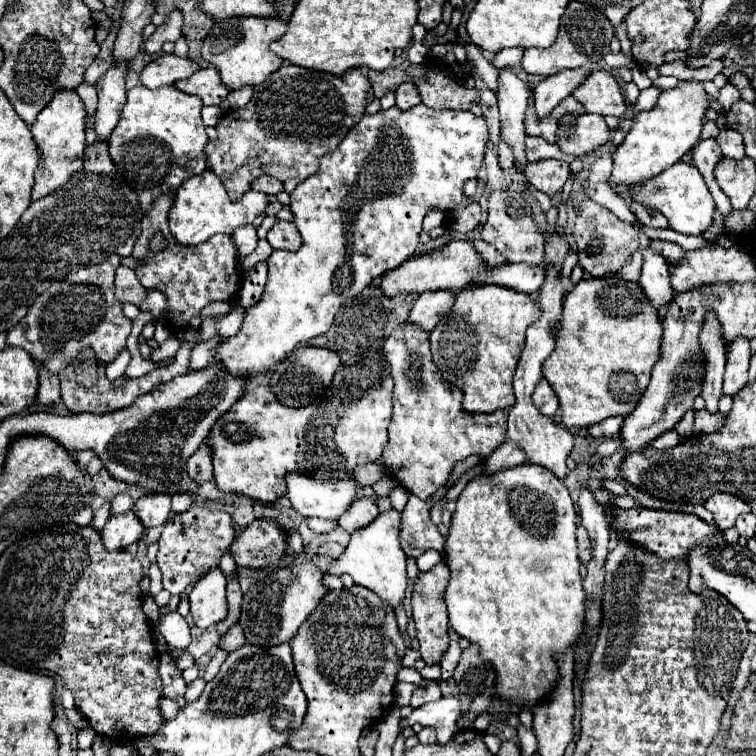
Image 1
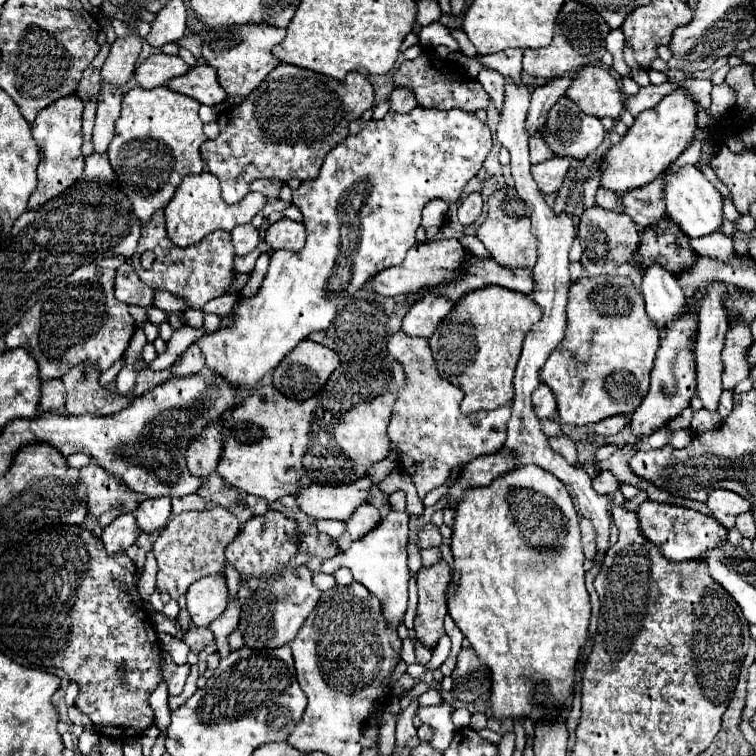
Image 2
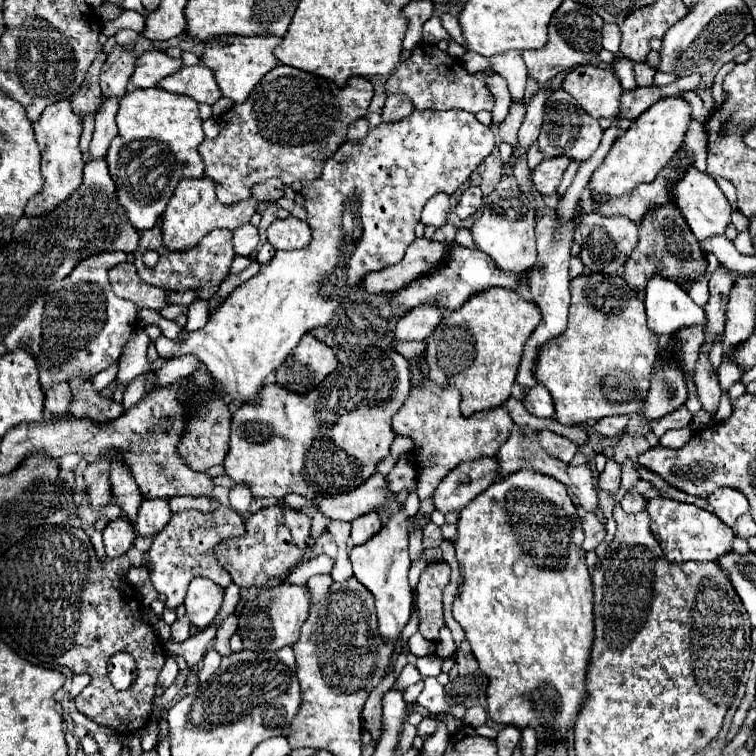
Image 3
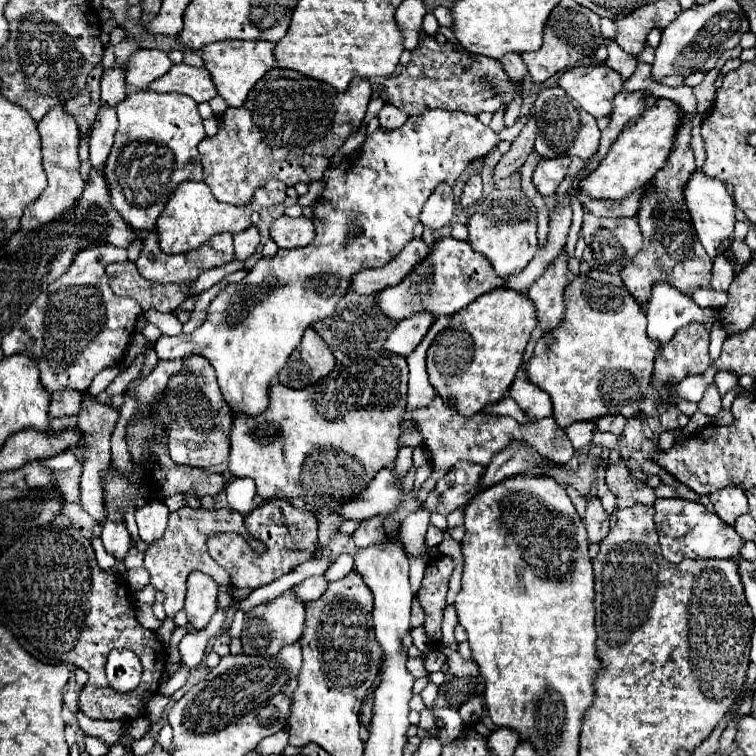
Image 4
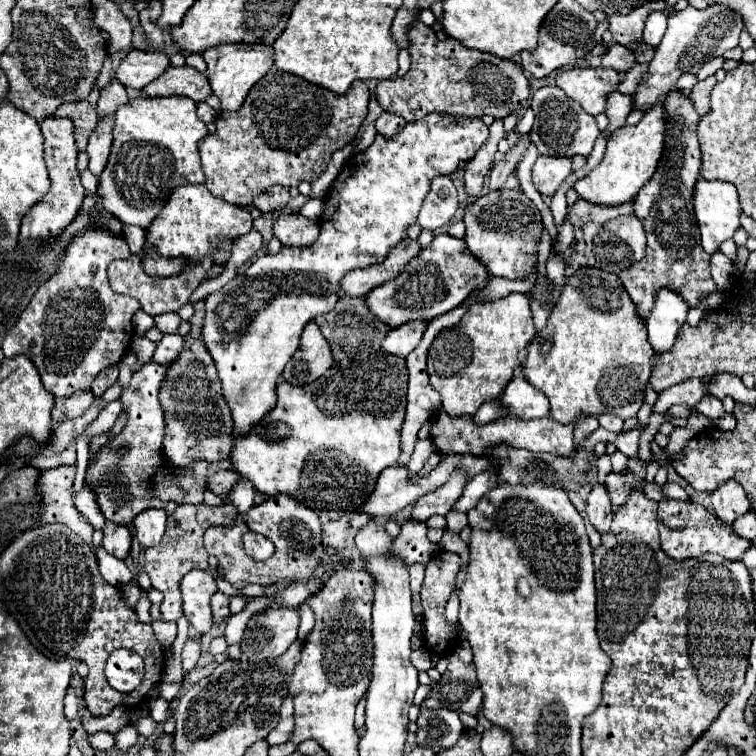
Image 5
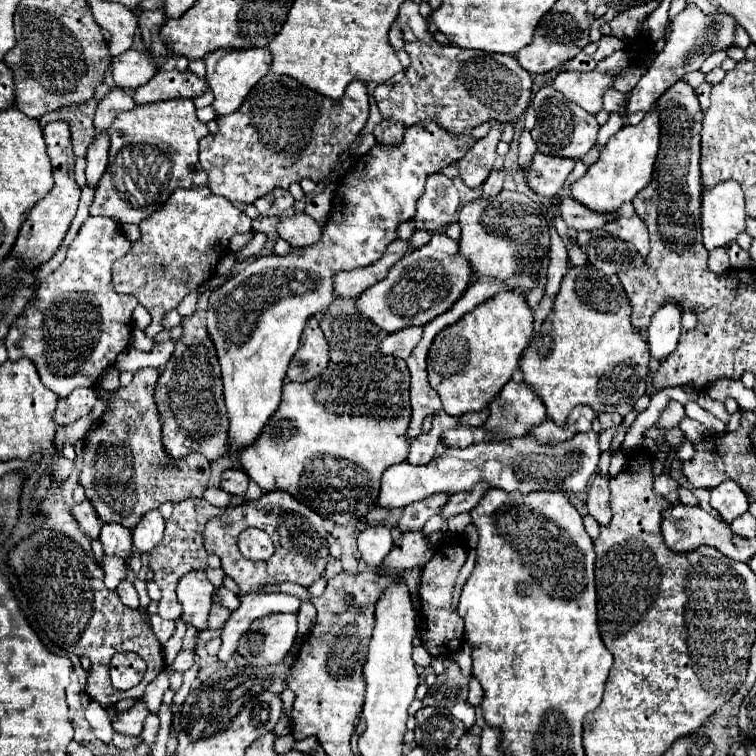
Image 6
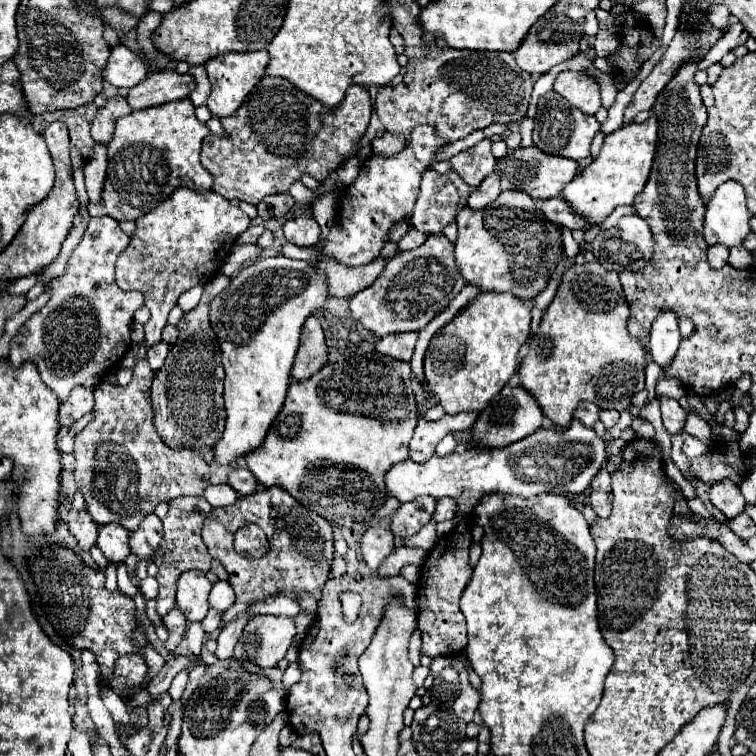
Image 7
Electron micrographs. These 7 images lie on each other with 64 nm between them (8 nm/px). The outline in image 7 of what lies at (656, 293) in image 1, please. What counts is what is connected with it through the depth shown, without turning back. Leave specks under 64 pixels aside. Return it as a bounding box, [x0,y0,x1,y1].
[650,312,680,366]

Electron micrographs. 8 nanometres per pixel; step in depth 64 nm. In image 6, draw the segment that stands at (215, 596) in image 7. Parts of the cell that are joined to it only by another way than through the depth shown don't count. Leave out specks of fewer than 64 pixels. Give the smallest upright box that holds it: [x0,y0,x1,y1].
[218,588,238,610]

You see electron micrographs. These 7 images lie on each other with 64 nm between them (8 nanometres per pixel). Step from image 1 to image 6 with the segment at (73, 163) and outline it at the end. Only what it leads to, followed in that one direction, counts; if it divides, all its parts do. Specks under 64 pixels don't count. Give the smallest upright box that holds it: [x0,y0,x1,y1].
[12,120,80,268]

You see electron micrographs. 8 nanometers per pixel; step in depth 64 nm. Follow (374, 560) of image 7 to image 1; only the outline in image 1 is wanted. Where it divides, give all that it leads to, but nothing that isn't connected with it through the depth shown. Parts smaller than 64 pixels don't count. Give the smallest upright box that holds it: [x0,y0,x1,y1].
[338,496,378,532]

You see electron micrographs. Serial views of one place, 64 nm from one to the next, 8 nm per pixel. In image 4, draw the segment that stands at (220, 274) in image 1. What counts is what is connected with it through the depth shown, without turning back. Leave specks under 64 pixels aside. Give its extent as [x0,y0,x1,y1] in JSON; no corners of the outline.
[136,232,234,284]

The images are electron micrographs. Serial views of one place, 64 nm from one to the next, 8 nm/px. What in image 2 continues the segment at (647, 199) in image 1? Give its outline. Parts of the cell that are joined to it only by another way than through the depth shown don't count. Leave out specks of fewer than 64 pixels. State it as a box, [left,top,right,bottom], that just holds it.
[664,166,722,238]

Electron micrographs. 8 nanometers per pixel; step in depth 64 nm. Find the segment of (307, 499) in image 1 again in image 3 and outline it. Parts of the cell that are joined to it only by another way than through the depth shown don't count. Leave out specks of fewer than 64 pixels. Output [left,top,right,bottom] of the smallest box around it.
[314,474,386,522]

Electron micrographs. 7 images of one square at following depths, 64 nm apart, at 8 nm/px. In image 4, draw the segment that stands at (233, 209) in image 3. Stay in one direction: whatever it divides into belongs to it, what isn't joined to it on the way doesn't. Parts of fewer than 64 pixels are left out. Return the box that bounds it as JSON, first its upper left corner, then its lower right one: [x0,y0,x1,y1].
[156,182,252,254]

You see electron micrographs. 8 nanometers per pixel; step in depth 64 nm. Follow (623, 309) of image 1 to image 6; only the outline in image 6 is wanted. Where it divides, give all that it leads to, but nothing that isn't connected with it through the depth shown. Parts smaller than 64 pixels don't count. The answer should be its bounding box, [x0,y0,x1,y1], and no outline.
[520,264,650,426]

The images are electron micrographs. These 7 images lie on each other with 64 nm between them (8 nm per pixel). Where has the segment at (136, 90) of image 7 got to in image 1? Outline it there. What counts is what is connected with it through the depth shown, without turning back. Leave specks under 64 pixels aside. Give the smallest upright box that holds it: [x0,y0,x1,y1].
[174,66,230,106]

